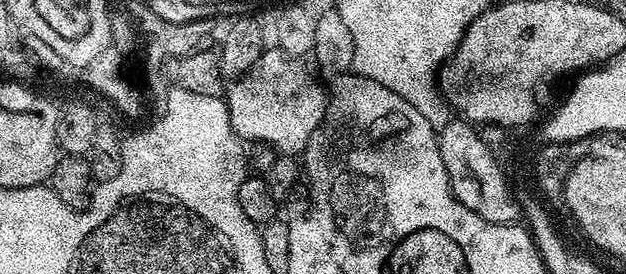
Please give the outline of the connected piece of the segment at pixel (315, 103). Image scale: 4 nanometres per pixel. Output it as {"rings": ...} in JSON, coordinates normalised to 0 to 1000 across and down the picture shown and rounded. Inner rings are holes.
{"rings":[[[427,179],[414,212],[414,226],[387,288],[367,307],[359,372],[366,398],[369,453],[383,511],[425,522],[452,573],[478,573],[489,551],[490,518],[497,511],[519,427],[526,347],[524,336],[516,336],[518,307],[498,263],[497,277],[478,230],[482,226],[476,212],[455,201],[444,179]]]}

